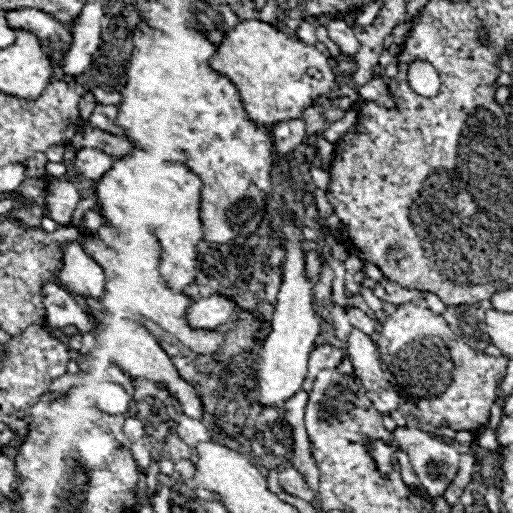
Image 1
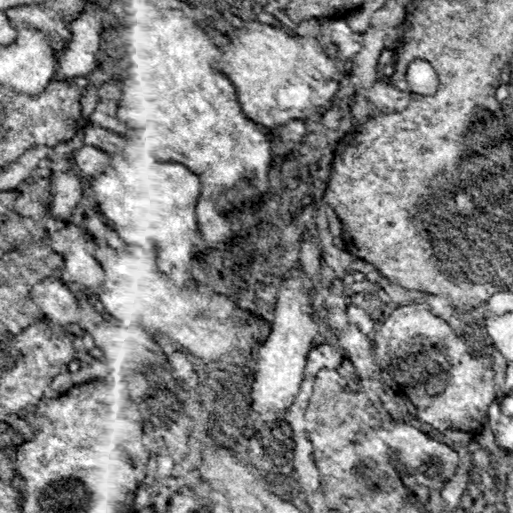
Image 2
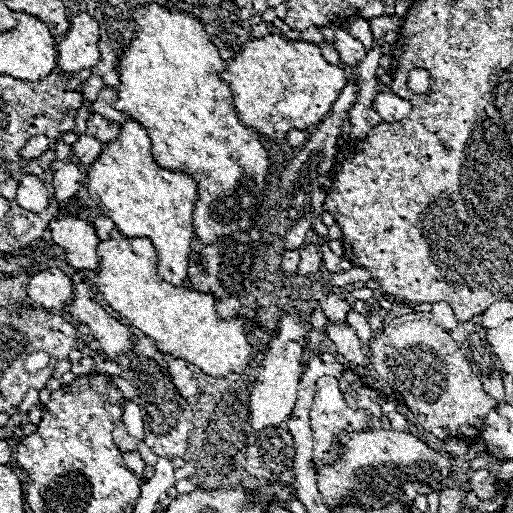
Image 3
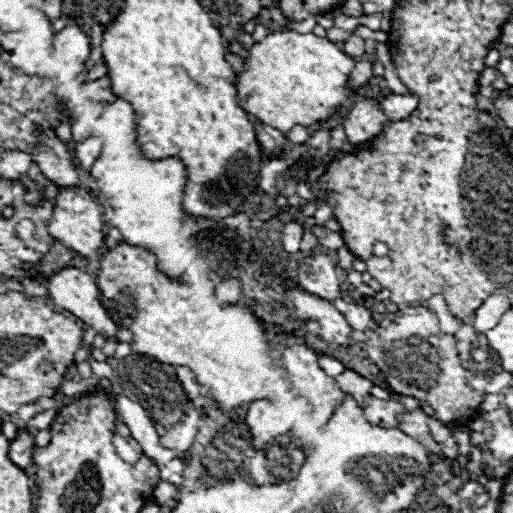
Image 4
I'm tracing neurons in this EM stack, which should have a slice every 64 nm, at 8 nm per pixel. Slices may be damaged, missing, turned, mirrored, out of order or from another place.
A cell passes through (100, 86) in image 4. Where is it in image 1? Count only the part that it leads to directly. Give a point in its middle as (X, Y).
(103, 118)

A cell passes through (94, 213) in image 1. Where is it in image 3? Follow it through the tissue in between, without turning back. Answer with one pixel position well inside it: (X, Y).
(104, 226)

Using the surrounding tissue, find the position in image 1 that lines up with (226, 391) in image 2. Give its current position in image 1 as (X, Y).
(227, 391)

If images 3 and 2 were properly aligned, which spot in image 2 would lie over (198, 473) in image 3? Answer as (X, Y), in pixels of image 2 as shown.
(199, 465)

